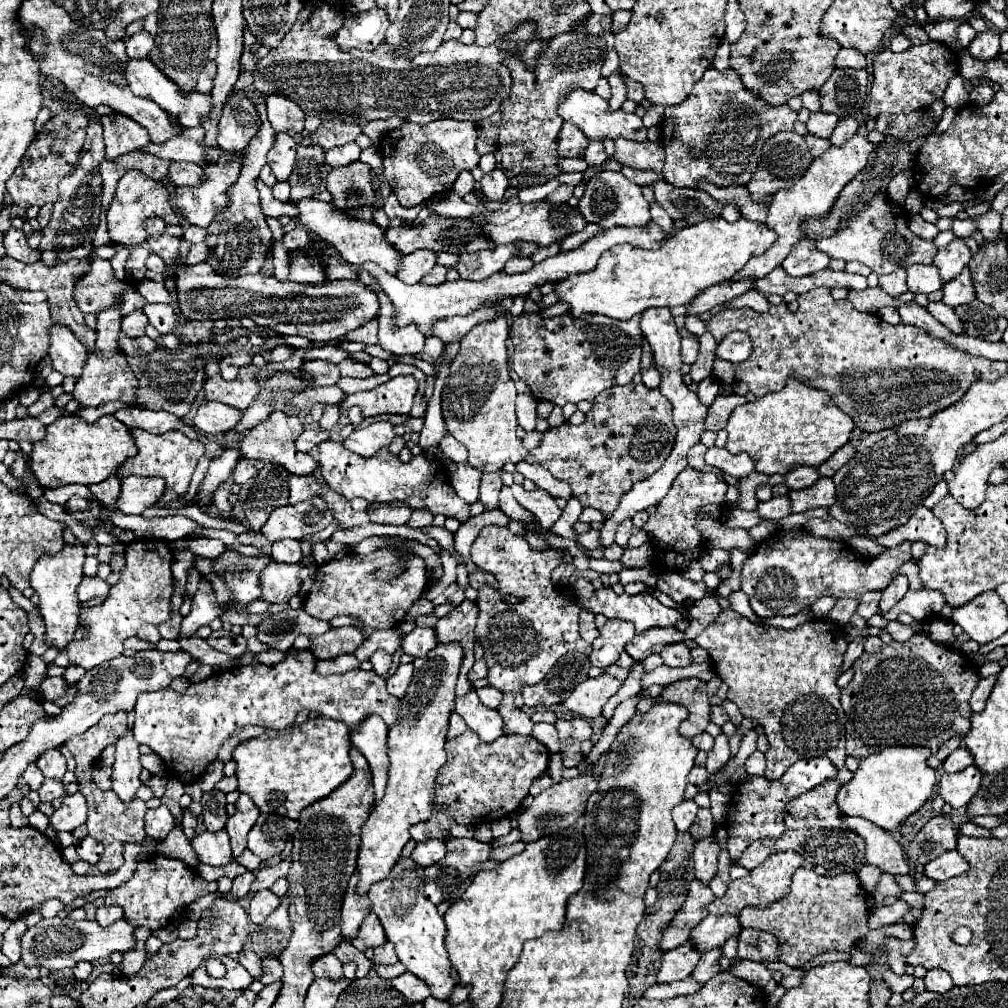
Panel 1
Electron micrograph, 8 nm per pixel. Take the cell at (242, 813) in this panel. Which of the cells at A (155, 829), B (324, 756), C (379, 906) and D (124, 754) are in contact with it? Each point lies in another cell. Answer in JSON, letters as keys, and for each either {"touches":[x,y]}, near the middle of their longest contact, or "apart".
{"A":"apart","B":{"touches":[251,800]},"C":"apart","D":"apart"}

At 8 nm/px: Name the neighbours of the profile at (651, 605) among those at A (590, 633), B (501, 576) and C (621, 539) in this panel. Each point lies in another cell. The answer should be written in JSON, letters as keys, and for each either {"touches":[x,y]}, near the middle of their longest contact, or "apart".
{"A":{"touches":[589,610]},"B":{"touches":[579,604]},"C":"apart"}

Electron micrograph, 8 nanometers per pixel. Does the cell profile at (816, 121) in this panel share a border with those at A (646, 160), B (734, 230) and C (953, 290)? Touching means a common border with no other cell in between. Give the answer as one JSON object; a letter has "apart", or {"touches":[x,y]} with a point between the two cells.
{"A":"apart","B":"apart","C":"apart"}

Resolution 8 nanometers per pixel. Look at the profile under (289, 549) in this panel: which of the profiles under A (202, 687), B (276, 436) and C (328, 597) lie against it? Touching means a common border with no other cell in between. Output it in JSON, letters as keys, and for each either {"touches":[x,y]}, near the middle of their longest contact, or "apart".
{"A":"apart","B":"apart","C":"apart"}

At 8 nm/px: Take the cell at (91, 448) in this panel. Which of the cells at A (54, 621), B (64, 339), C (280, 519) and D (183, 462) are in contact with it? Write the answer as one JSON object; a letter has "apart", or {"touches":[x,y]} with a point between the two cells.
{"A":"apart","B":"apart","C":"apart","D":{"touches":[129,456]}}

